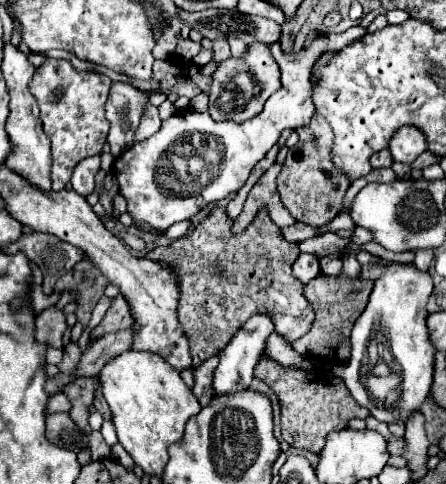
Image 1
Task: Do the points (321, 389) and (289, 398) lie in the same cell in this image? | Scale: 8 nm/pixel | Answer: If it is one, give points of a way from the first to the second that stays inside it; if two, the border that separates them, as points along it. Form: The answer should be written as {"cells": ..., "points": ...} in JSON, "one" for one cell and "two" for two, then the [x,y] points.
{"cells":"one","points":[[305,393]]}

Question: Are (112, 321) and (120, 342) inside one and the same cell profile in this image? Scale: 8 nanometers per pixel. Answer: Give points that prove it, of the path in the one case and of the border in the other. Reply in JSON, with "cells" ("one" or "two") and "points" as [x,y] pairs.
{"cells":"two","points":[[90,343],[96,342],[98,338],[101,338],[106,334],[122,331],[133,327]]}

